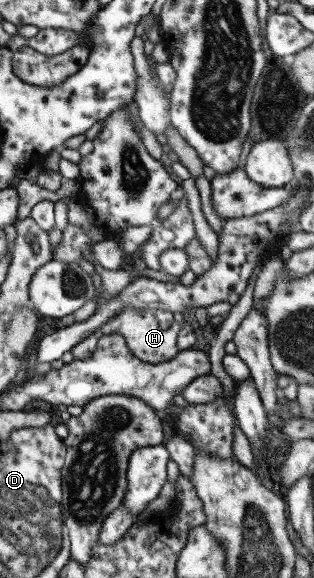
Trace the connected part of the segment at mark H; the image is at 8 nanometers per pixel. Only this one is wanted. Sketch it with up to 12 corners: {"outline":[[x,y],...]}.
{"outline":[[125,308],[69,351],[83,361],[116,333],[145,363],[169,361],[179,325],[171,312]]}

